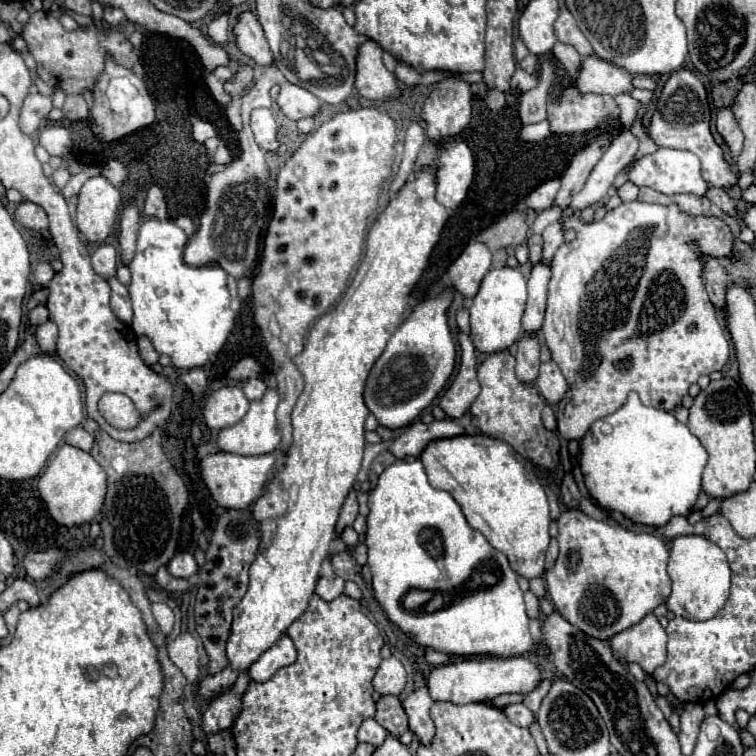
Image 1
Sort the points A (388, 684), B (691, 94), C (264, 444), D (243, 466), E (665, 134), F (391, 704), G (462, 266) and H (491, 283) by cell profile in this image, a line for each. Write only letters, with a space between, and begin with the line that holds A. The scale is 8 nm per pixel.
A
B E
C
D
F
G
H

